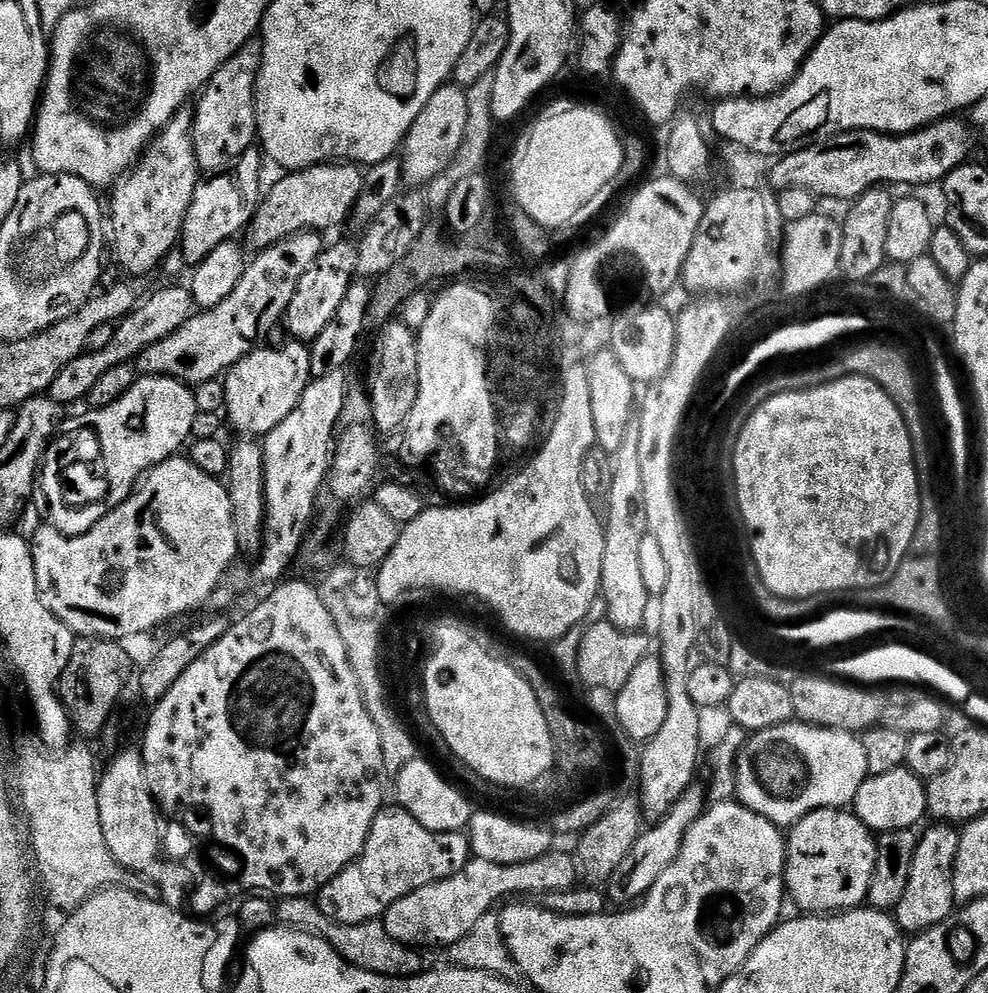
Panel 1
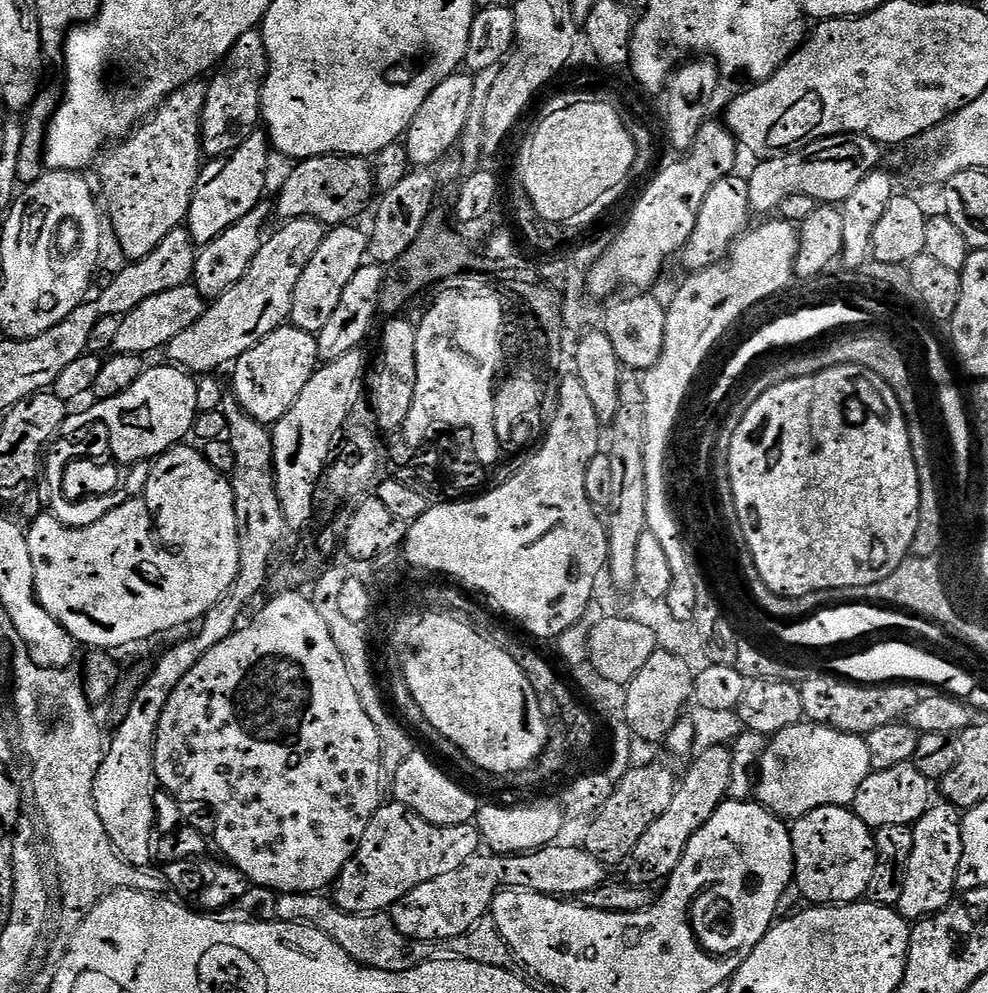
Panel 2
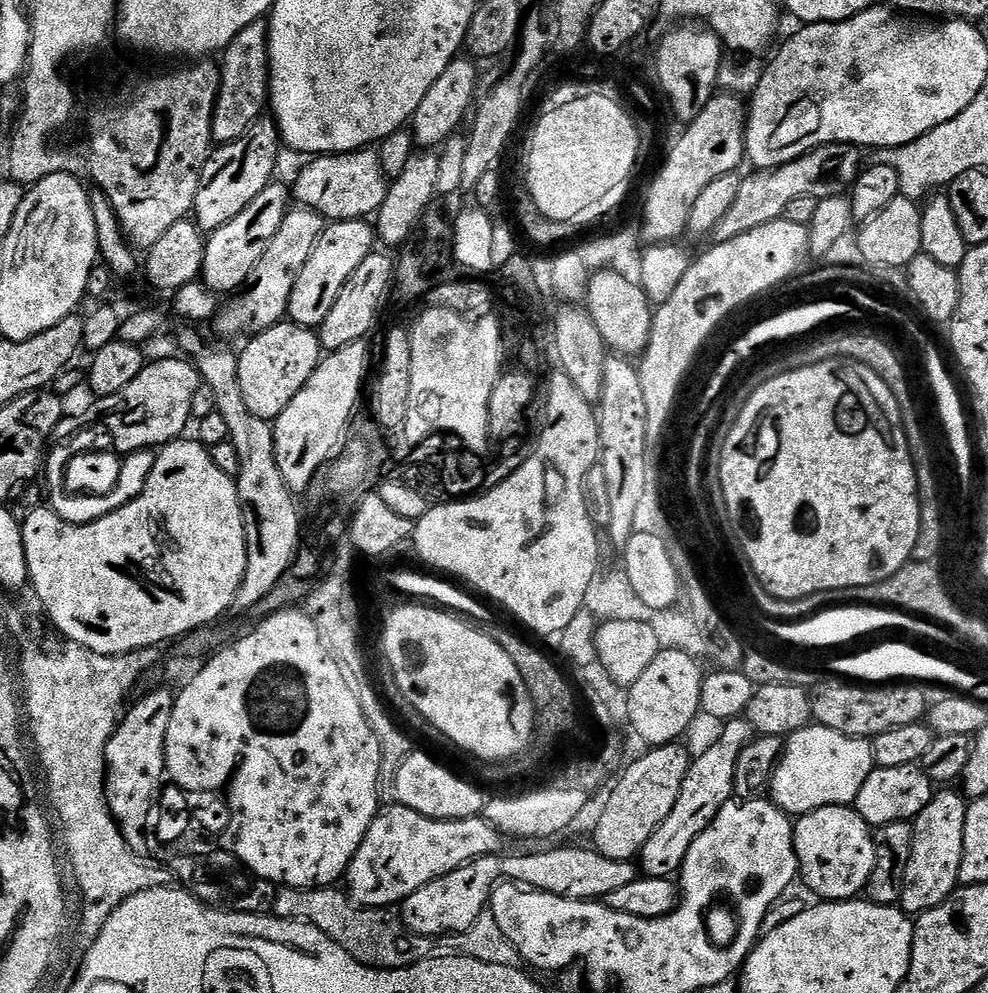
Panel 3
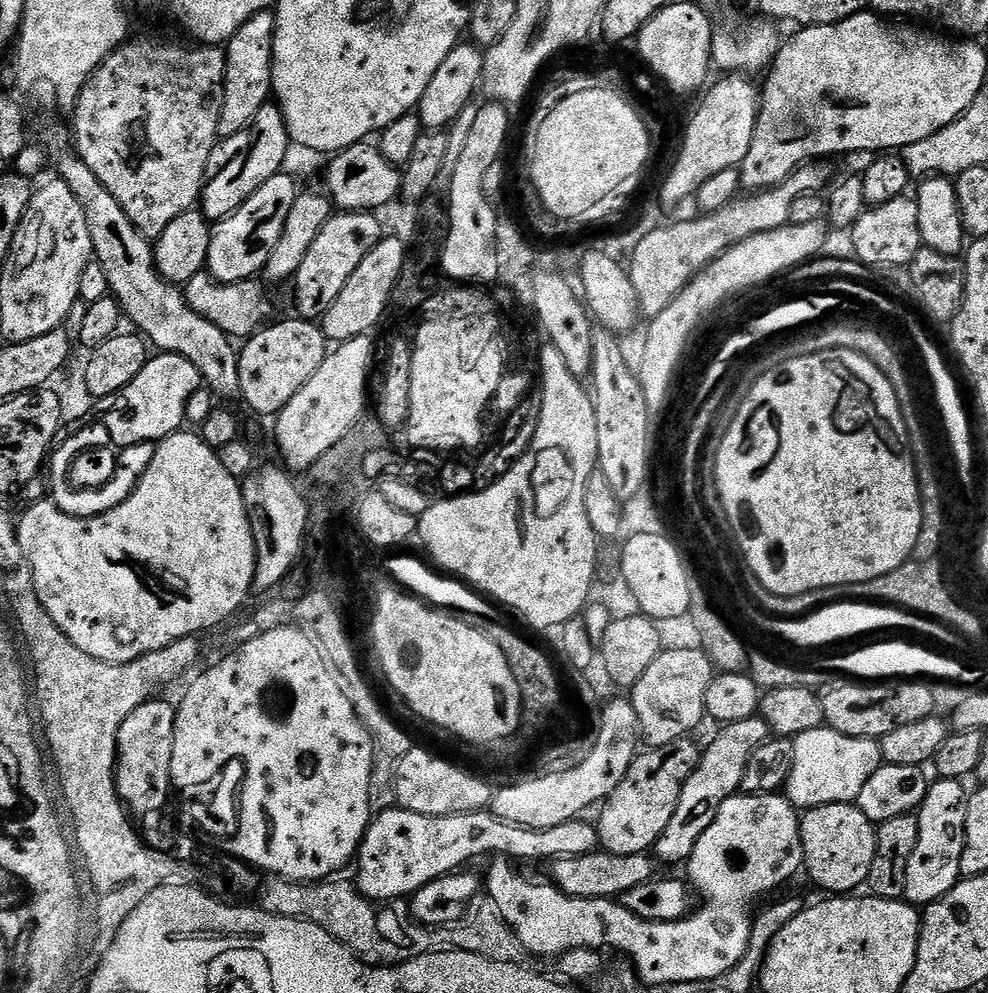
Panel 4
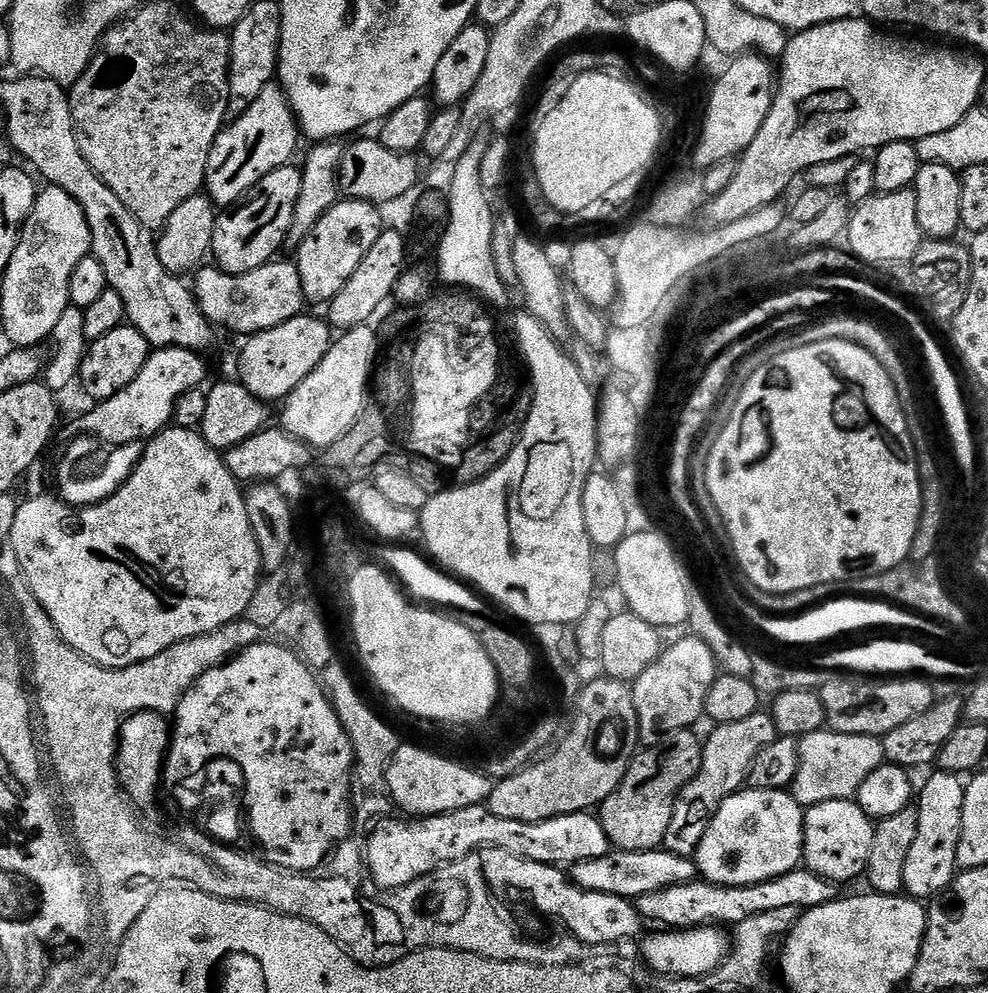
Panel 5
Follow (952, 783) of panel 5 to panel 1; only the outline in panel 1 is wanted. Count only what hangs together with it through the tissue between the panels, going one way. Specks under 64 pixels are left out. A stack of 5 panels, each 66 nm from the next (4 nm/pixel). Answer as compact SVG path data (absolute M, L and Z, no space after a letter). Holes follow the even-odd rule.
M936 822L925 832L919 833L918 850L914 850L914 862L910 866L910 883L906 885L902 902L894 909L894 919L900 931L915 934L946 922L958 905L954 898L954 862L958 858L960 833L951 824Z

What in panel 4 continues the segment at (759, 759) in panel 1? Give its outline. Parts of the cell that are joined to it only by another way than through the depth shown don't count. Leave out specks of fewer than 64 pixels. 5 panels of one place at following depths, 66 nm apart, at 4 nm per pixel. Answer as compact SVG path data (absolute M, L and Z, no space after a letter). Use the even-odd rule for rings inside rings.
M827 726L806 730L794 738L792 745L792 769L786 785L788 801L798 810L859 801L862 786L870 782L870 774L881 763L880 746L875 740L838 734Z

